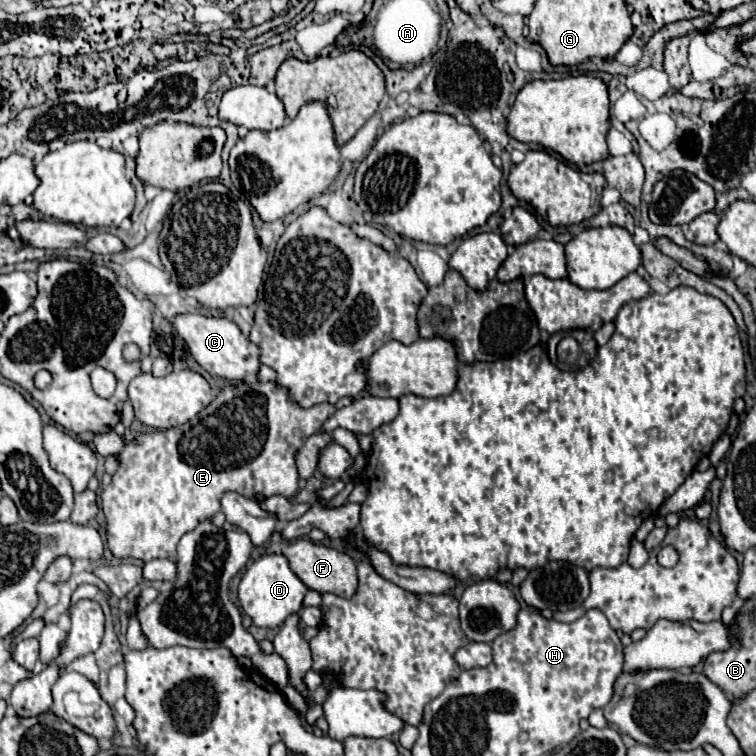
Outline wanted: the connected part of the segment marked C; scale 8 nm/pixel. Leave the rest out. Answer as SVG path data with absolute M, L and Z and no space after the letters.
M180 314L172 320L176 332L184 338L194 360L216 378L224 380L244 380L248 374L258 374L260 368L260 348L252 344L240 328L228 318L206 318L200 314Z

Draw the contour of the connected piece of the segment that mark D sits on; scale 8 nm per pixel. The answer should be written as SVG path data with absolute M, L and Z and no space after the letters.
M266 554L252 562L238 584L238 600L252 622L284 622L292 612L300 612L302 598L308 592L304 582L290 570L282 554Z

